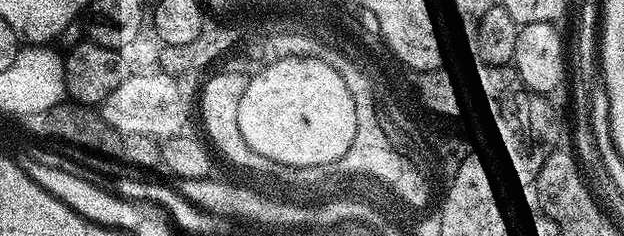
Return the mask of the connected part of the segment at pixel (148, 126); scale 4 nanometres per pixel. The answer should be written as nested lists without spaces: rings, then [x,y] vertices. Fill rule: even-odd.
[[[154,69],[149,75],[129,74],[128,78],[106,97],[102,104],[104,119],[125,136],[133,137],[137,132],[177,132],[186,127],[188,107],[180,92],[177,76],[161,69]]]

